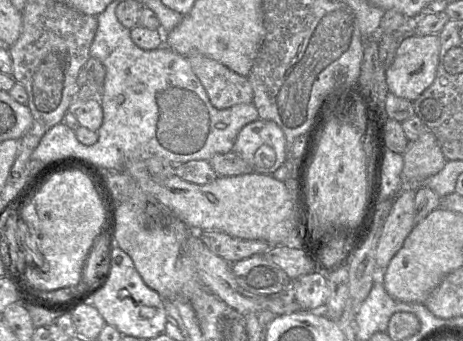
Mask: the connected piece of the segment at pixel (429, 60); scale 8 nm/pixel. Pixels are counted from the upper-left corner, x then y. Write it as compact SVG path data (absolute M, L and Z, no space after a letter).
M409 34L404 37L396 51L395 58L386 70L388 89L394 95L416 100L435 80L440 57L439 34L418 36Z

